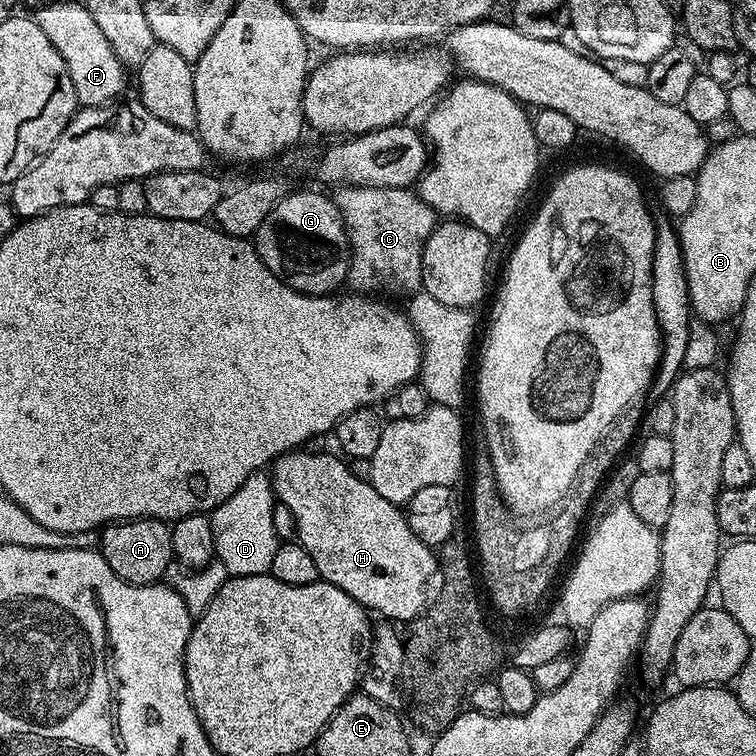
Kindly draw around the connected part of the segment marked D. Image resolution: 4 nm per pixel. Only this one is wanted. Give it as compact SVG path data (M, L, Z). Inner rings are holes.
M267 471L250 474L226 502L222 502L210 513L214 534L214 556L229 576L263 576L271 573L278 537L274 530L274 506L276 491L272 489L272 478Z

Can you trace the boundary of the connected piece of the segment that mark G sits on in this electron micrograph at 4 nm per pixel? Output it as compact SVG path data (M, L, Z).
M289 191L288 195L278 202L278 206L274 206L270 214L266 214L262 226L258 226L254 243L256 253L269 270L294 290L304 292L307 296L326 296L335 293L336 287L347 281L352 249L348 247L348 230L344 227L344 220L331 195L323 196L320 192Z

